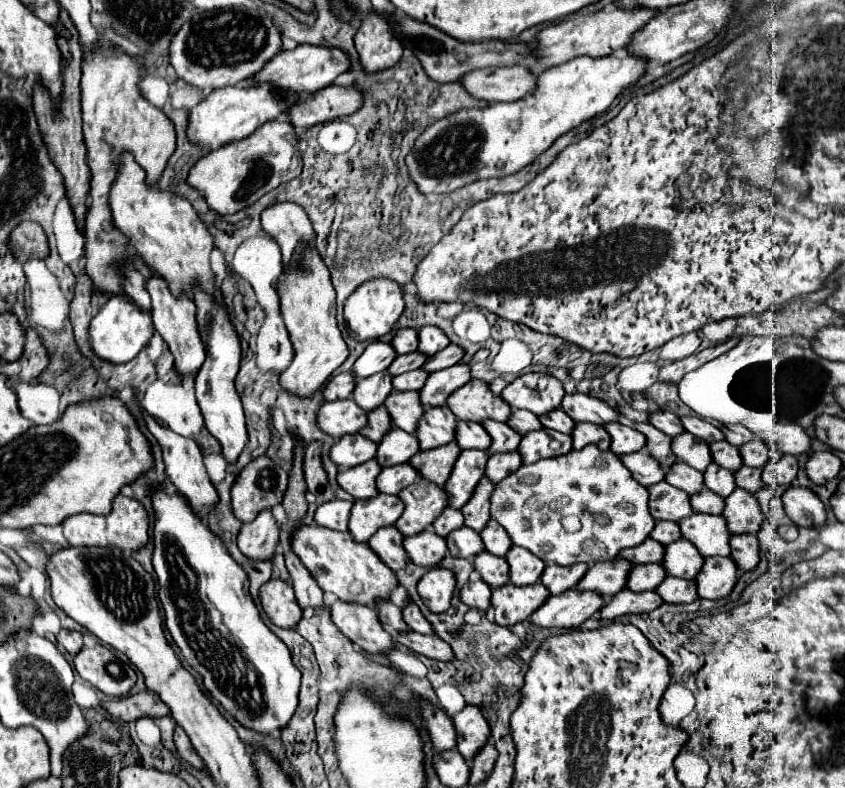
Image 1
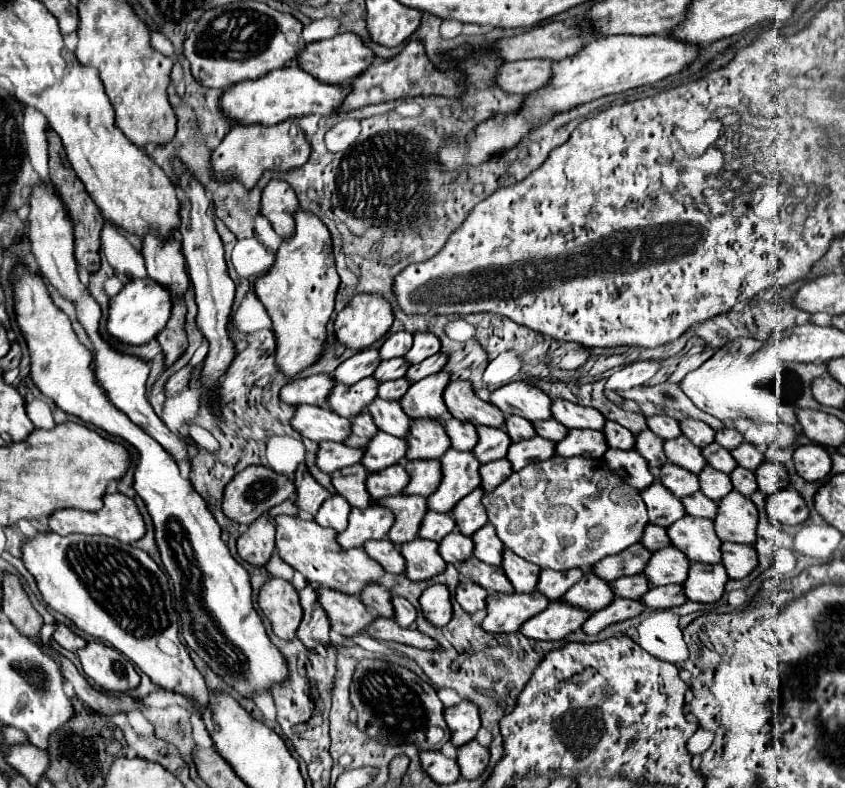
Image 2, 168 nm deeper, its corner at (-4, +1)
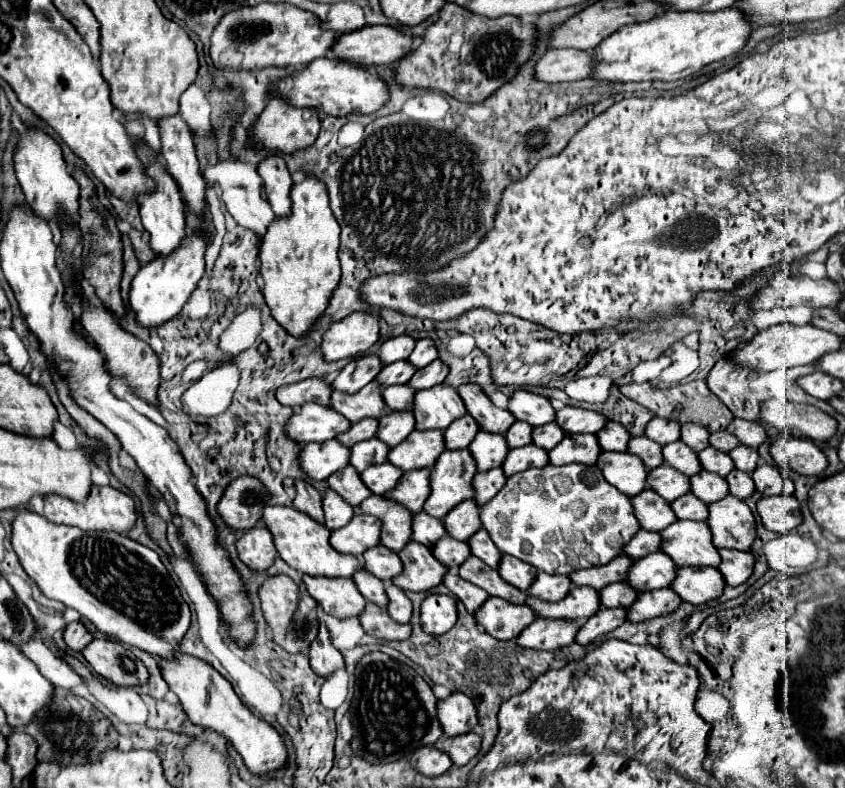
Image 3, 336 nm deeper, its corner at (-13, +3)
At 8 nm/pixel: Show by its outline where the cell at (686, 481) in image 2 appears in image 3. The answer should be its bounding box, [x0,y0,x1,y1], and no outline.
[646,465,690,503]

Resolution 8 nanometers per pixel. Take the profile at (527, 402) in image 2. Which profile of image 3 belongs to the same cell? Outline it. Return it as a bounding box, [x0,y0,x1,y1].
[508,389,554,427]

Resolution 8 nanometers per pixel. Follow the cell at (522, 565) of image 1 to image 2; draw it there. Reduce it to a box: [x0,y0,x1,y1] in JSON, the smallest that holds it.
[501,549,541,593]

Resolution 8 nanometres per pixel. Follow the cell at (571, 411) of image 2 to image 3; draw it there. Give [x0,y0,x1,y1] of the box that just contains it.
[556,407,606,433]

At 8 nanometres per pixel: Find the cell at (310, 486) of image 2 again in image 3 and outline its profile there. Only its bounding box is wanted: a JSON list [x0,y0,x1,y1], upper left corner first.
[294,481,324,525]

